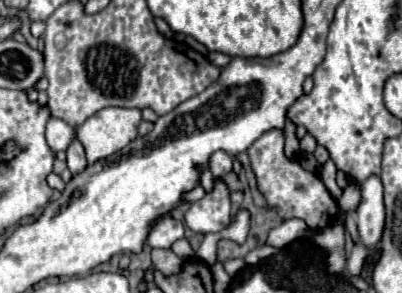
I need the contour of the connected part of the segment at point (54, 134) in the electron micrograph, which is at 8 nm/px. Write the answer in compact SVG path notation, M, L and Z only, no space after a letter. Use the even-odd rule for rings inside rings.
M50 118L46 124L46 140L48 146L58 152L58 150L66 150L70 146L70 142L76 138L76 132L70 124L66 124L64 120L58 118Z

